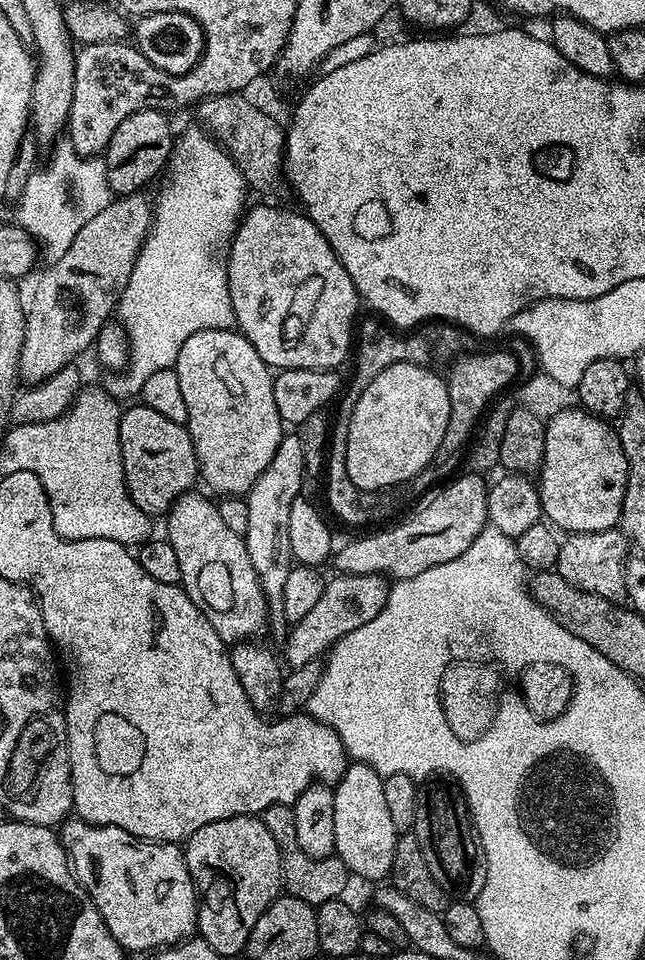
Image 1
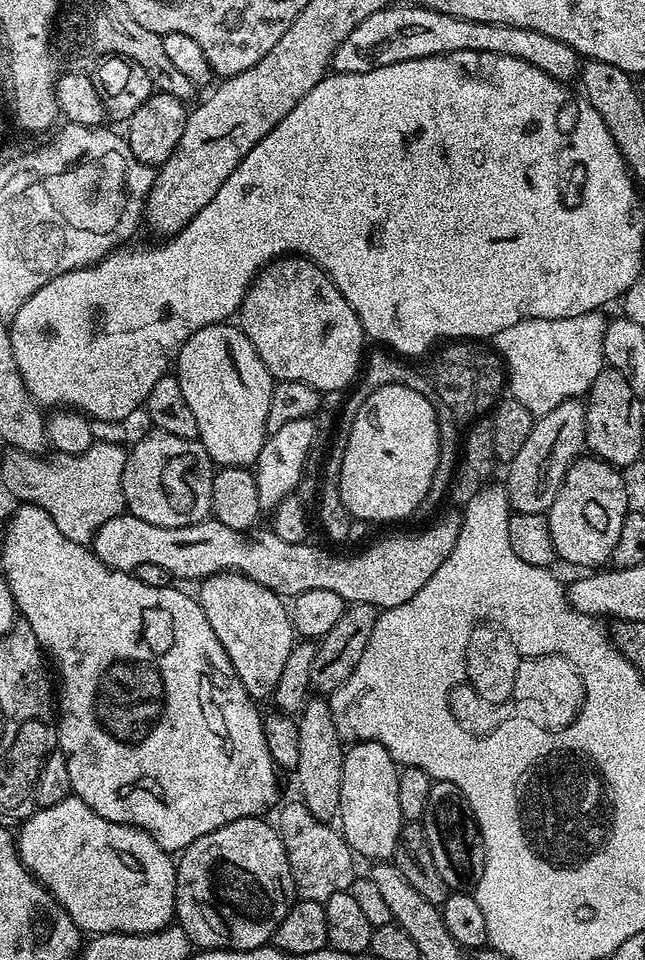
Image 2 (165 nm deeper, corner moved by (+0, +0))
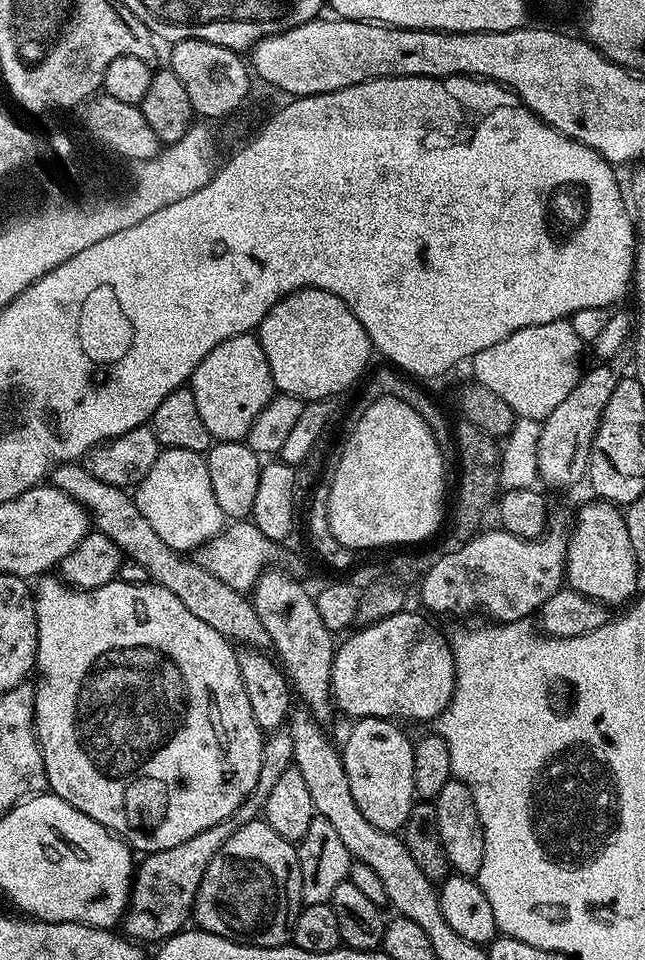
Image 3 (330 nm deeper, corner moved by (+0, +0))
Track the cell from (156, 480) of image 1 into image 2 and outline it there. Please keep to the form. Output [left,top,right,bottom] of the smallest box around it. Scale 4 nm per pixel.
[122,430,214,526]

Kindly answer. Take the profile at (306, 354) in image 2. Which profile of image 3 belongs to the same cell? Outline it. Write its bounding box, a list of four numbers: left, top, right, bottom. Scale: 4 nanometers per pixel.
[258,288,374,402]

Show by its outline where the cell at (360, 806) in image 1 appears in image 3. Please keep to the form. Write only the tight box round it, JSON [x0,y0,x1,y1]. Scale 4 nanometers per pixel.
[342,716,416,833]

